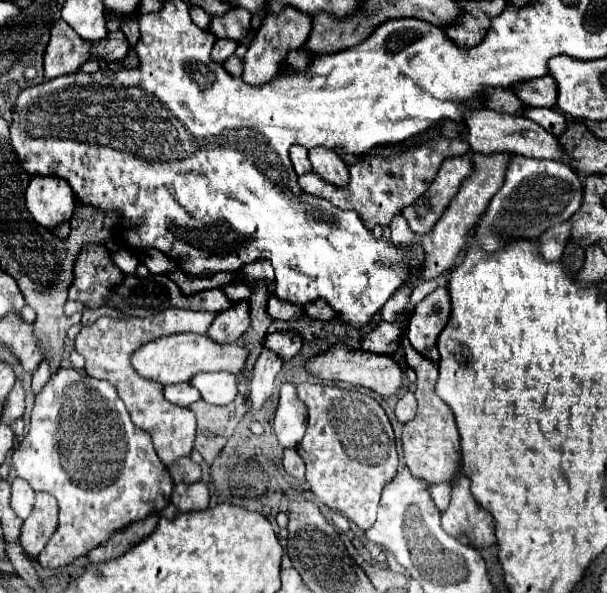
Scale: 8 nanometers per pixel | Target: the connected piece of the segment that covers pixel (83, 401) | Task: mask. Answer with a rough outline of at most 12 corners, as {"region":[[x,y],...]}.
{"region":[[60,366],[12,466],[56,570],[174,490],[116,388]]}

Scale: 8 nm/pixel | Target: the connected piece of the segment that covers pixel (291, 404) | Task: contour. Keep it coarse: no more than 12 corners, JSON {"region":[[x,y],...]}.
{"region":[[282,384],[274,432],[284,448],[296,448],[308,408],[294,384]]}

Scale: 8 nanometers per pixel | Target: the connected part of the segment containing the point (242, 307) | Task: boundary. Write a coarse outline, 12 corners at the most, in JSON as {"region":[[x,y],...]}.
{"region":[[246,300],[220,312],[206,336],[220,346],[234,344],[248,328]]}

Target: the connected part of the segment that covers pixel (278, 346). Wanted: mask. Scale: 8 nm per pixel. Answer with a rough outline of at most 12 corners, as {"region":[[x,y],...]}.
{"region":[[288,330],[266,336],[266,348],[282,362],[300,352],[300,336]]}

